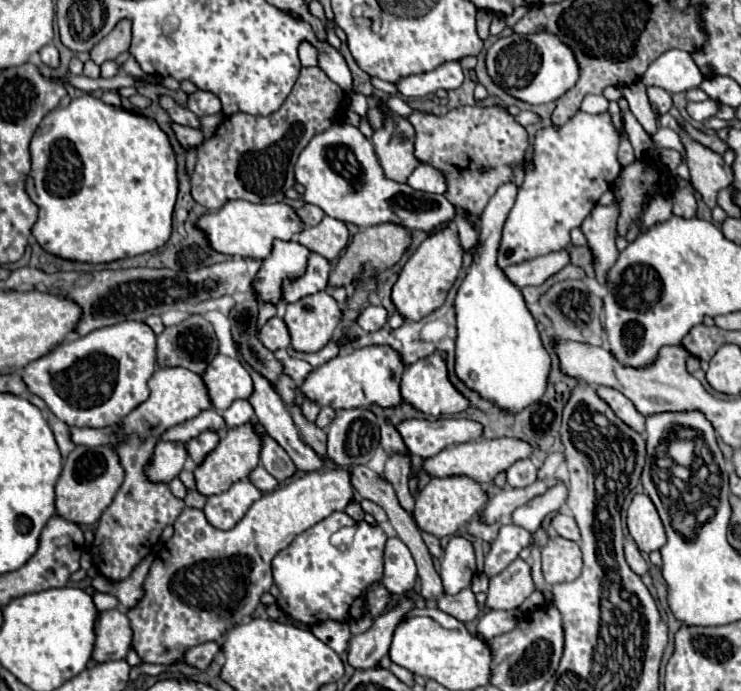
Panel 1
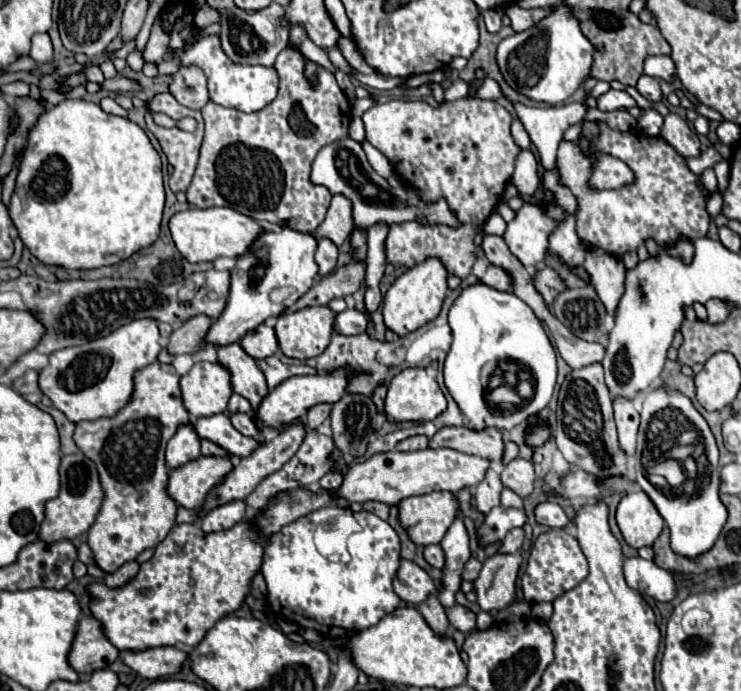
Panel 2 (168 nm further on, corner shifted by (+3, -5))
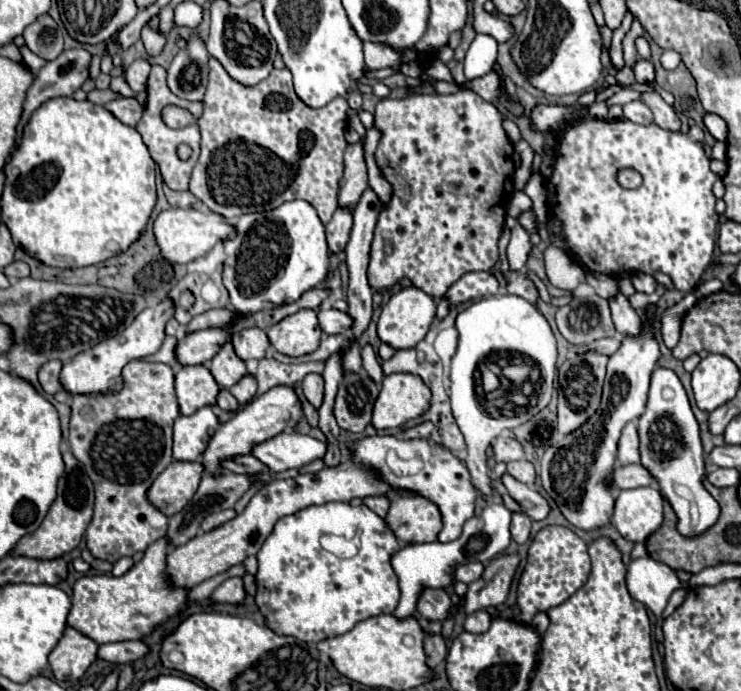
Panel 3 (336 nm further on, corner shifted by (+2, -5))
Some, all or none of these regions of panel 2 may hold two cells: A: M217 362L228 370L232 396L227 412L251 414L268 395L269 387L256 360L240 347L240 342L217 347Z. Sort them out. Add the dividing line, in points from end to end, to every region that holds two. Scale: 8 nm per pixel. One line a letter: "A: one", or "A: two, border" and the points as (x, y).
A: two, border (232, 392), (241, 394), (250, 403), (253, 410)

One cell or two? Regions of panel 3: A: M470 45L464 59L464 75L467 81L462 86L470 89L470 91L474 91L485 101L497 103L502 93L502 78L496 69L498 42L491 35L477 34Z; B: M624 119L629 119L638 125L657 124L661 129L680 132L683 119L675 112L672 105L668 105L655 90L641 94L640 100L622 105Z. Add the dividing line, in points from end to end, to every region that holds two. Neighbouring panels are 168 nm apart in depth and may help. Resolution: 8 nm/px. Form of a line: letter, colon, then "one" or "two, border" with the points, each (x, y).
A: two, border (495, 69), (481, 76), (467, 80)
B: two, border (639, 100), (652, 112), (654, 123)

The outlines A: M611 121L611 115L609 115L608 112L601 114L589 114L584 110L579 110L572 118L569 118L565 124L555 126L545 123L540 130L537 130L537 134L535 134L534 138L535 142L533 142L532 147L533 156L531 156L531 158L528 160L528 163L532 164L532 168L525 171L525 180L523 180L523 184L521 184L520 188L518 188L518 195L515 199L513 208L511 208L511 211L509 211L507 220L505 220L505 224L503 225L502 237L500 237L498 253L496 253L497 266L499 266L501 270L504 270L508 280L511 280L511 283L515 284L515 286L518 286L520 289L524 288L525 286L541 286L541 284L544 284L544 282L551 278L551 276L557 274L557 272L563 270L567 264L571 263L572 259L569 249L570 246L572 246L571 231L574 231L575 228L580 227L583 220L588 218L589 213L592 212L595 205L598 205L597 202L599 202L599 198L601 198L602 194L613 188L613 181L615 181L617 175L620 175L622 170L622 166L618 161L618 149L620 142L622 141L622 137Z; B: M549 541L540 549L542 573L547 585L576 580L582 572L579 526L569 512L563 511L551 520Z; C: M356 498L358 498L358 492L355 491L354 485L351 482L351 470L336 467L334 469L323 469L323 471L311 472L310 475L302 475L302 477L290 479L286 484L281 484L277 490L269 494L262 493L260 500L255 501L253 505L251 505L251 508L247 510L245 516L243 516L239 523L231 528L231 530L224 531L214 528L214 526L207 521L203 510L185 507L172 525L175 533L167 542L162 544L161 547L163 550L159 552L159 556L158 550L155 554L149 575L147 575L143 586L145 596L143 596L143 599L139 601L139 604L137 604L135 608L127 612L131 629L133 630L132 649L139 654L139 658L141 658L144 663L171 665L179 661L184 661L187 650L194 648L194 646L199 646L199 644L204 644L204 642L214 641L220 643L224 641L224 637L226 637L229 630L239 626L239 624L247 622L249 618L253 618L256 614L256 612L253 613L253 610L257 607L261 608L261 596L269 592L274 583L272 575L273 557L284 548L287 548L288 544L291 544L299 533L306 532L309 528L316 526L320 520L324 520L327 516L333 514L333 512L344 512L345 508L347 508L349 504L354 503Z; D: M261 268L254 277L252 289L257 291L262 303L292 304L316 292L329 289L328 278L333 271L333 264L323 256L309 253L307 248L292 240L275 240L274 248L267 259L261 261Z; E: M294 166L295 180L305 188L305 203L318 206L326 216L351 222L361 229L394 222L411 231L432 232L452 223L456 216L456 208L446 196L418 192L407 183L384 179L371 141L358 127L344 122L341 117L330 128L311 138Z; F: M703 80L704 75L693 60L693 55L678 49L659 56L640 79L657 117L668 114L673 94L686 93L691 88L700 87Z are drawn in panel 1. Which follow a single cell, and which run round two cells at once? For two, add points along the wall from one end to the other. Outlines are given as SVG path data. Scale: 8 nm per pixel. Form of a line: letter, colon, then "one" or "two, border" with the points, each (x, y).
A: two, border (568, 248), (550, 251), (545, 255), (526, 259), (520, 263), (508, 266), (504, 270)
B: two, border (550, 530), (564, 538), (577, 543)
C: one
D: two, border (309, 253), (304, 271), (296, 277), (286, 277), (281, 282), (280, 301)
E: one
F: two, border (646, 89), (650, 86), (657, 86), (666, 90), (671, 95)

